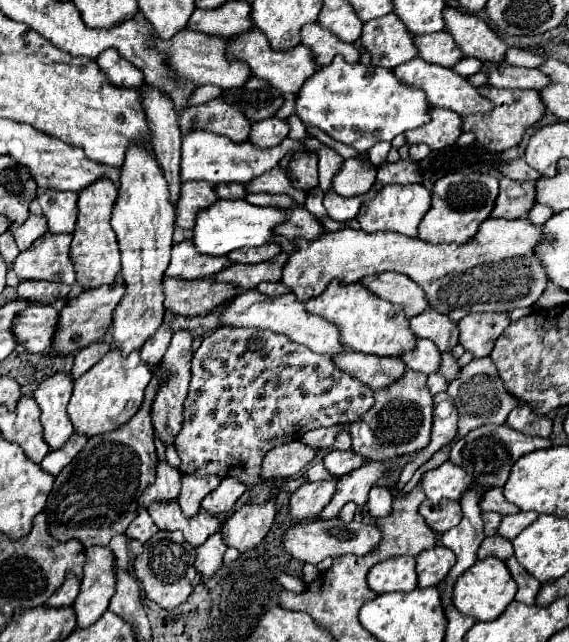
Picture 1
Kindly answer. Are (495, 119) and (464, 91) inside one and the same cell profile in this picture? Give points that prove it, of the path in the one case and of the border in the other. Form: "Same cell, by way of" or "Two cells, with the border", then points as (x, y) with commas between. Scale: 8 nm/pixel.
Two cells, with the border (463, 117), (469, 116), (470, 114), (486, 113), (490, 112), (490, 110), (493, 110), (493, 102), (481, 93), (479, 87)

